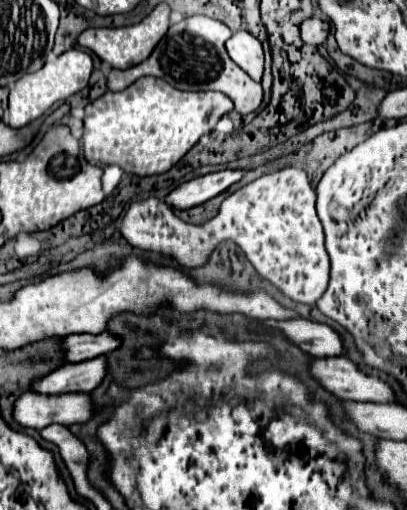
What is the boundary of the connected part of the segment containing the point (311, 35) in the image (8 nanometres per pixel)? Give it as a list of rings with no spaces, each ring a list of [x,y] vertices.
[[[310,16],[310,18],[306,18],[302,22],[300,28],[302,28],[302,40],[306,44],[318,46],[318,44],[322,44],[326,40],[328,30],[330,30],[330,24],[324,22],[324,20],[320,20],[318,16]]]

